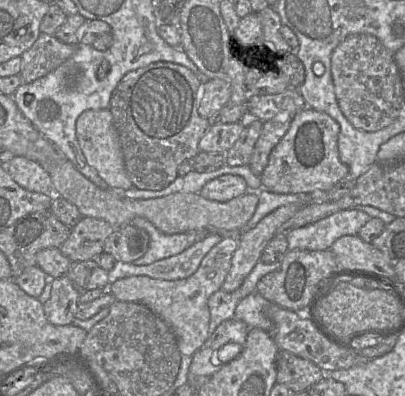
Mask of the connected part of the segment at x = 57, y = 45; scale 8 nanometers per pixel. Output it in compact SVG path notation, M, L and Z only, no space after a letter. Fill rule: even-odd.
M41 32L34 44L21 55L19 75L23 83L31 83L55 70L74 54L77 46Z

